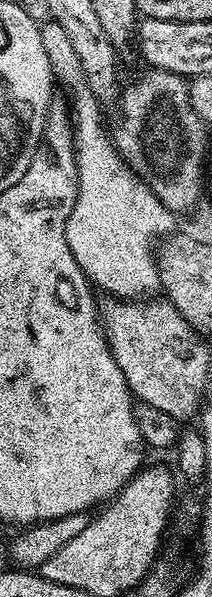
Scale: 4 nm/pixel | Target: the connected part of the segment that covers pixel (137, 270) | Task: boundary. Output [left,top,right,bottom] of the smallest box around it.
[41,20,175,300]

